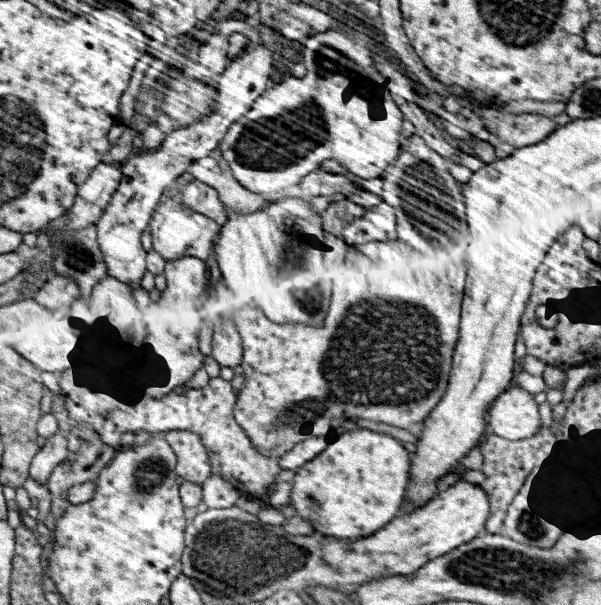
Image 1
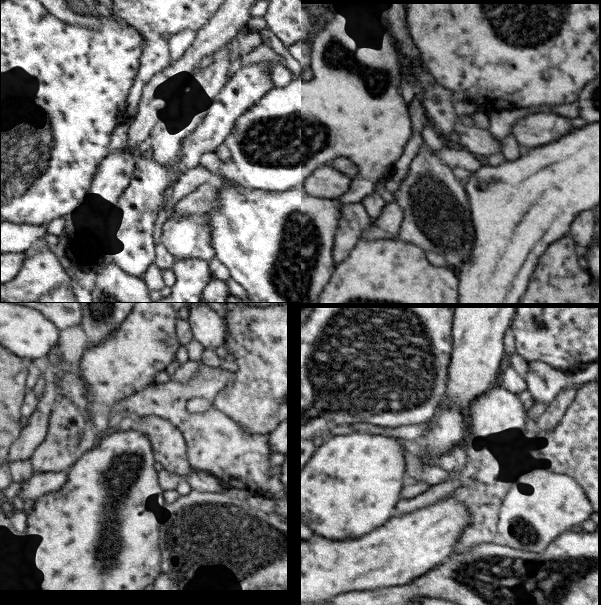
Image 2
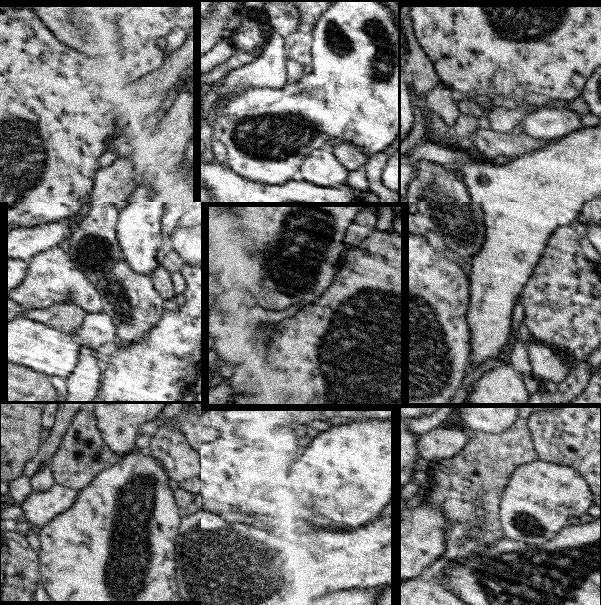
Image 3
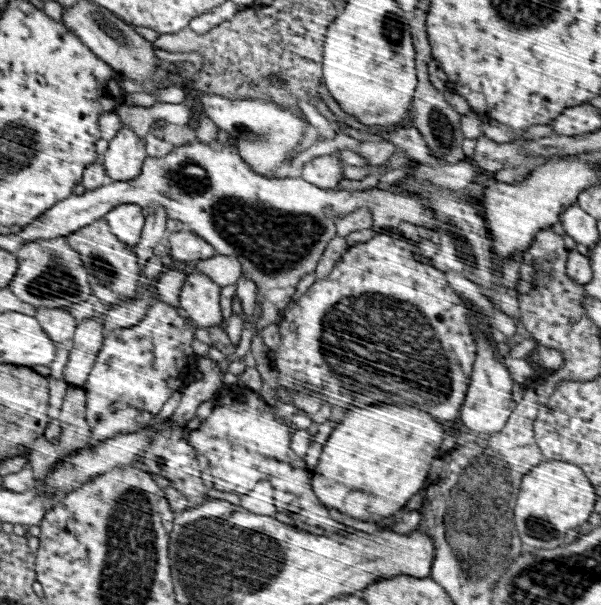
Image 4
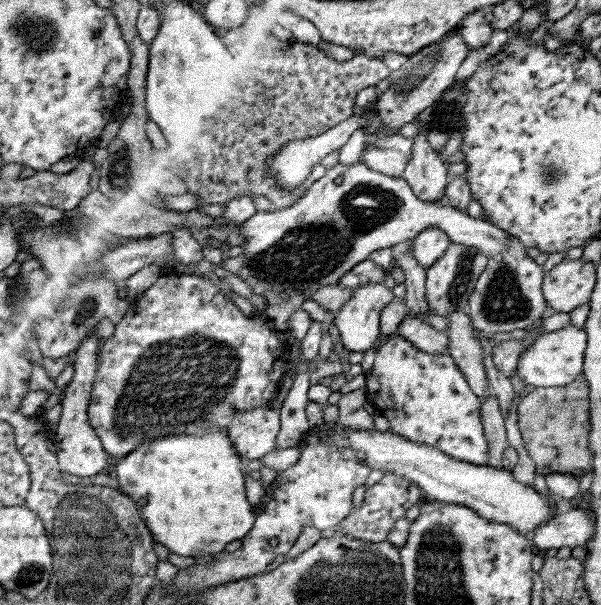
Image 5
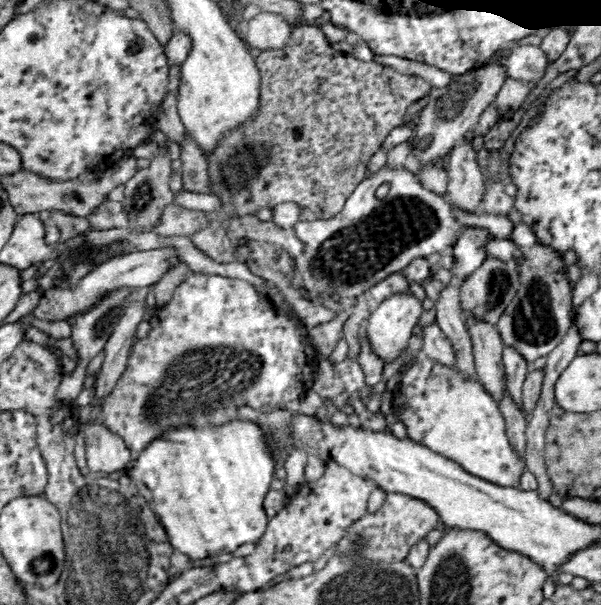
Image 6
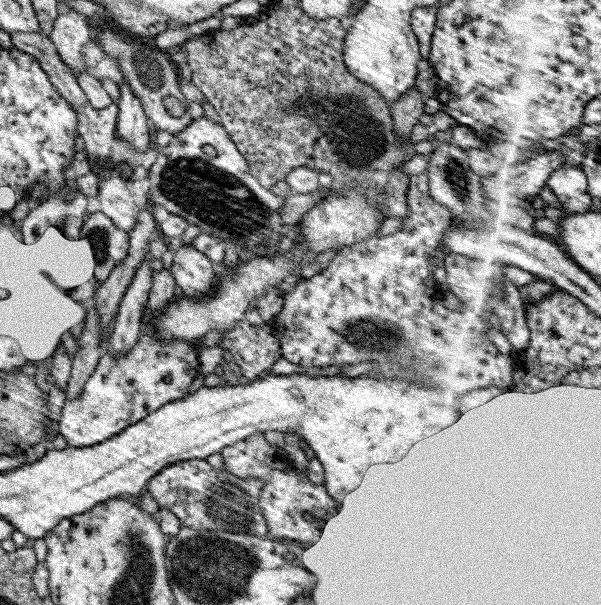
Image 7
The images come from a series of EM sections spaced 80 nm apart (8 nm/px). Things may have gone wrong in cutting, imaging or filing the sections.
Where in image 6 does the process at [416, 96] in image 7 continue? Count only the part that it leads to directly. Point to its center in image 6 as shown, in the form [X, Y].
[192, 169]

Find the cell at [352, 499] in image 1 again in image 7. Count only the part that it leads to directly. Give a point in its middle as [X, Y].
[384, 441]

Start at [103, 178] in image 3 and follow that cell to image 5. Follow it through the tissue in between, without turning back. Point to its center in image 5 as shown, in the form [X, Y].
[426, 175]

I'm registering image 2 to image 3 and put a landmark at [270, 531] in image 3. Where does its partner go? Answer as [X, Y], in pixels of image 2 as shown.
[261, 503]

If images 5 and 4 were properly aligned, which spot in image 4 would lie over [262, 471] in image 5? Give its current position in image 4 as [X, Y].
[305, 435]

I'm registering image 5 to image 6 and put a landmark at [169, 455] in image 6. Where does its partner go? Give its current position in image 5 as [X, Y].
[146, 455]

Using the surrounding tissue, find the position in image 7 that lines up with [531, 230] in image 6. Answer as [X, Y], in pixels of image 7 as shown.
[61, 191]

